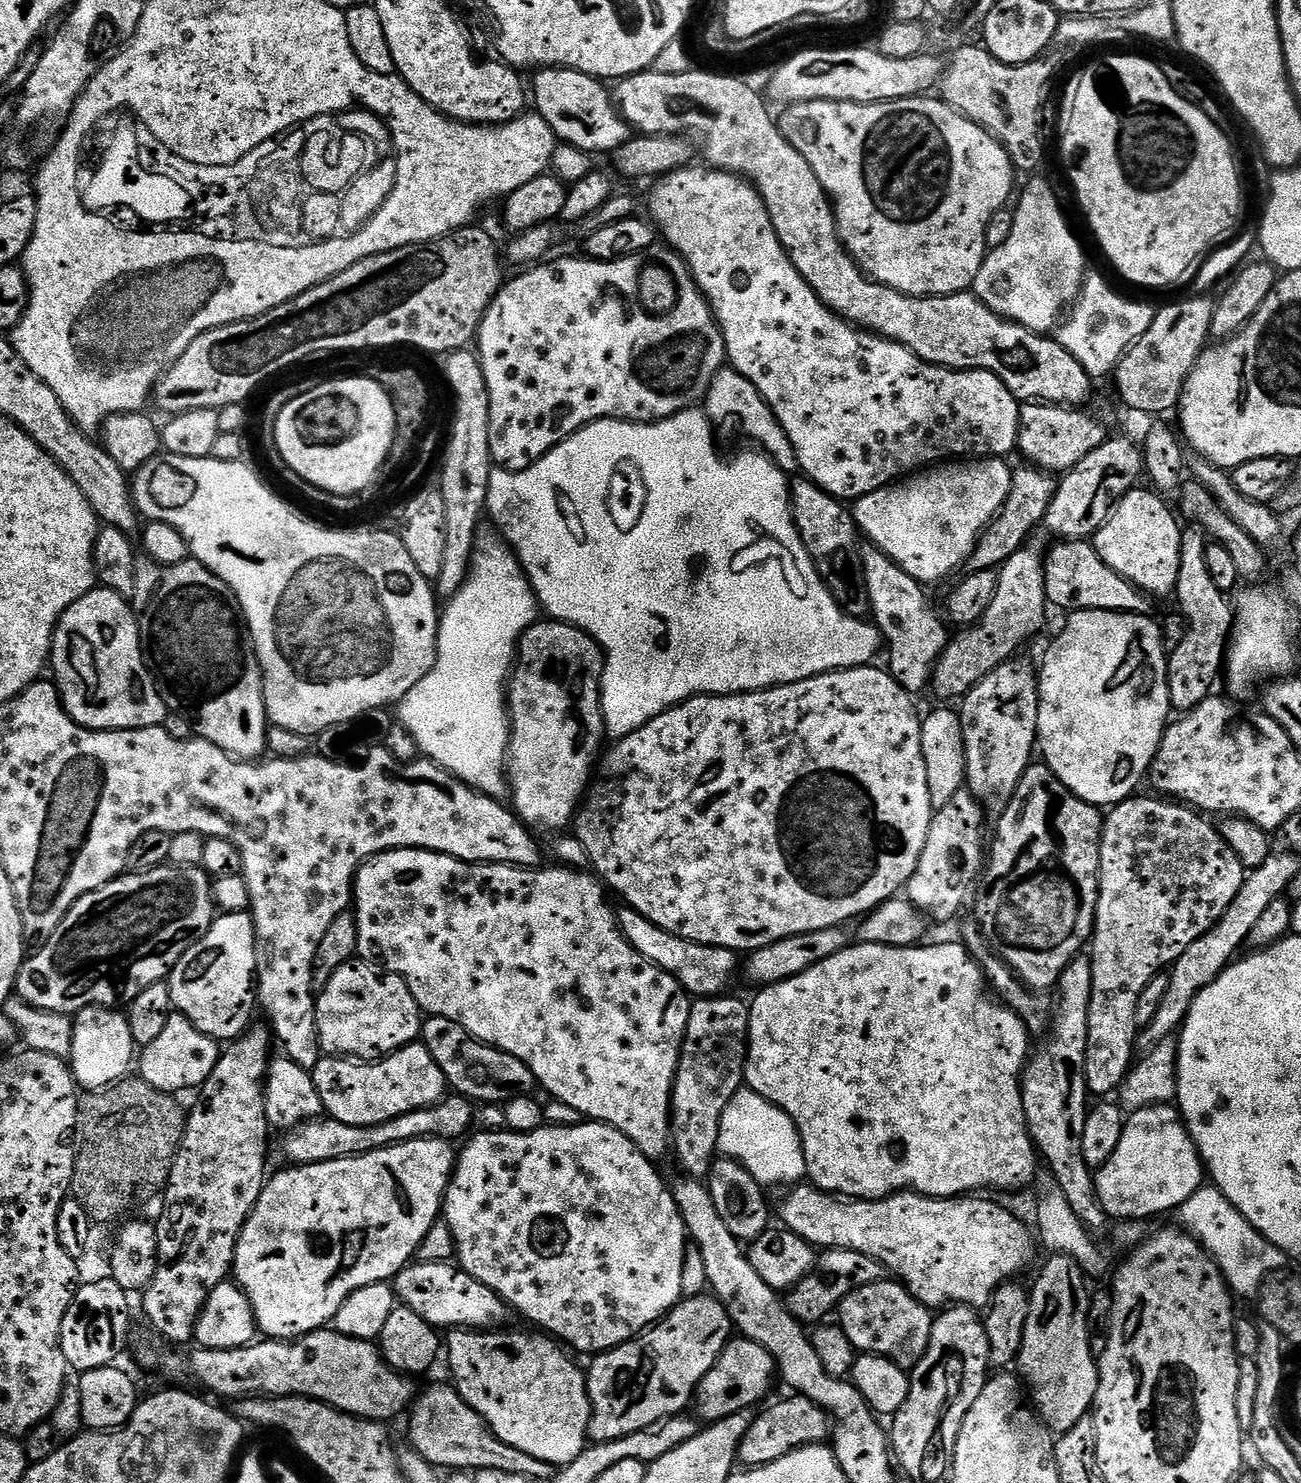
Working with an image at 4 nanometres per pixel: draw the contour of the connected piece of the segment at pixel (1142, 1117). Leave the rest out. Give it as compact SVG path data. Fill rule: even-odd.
M1158 1103L1139 1109L1125 1119L1118 1150L1095 1173L1094 1191L1105 1217L1116 1222L1148 1222L1151 1216L1175 1213L1205 1180L1204 1161L1179 1111L1171 1103Z

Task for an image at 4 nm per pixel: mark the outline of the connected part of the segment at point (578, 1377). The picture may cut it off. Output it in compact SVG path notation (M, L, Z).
M452 1330L447 1333L446 1360L448 1356L448 1368L452 1371L453 1378L456 1379L456 1381L454 1381L456 1391L459 1392L460 1397L487 1422L495 1436L502 1438L502 1442L506 1442L506 1446L514 1446L516 1449L524 1451L525 1454L531 1454L533 1458L542 1458L542 1462L550 1462L557 1466L574 1462L574 1458L578 1458L578 1454L582 1454L582 1450L590 1440L588 1427L590 1426L590 1418L592 1417L592 1403L588 1397L585 1369L583 1367L580 1369L579 1366L571 1360L573 1357L569 1355L553 1337L539 1330L528 1330L532 1332L504 1331L508 1330Z

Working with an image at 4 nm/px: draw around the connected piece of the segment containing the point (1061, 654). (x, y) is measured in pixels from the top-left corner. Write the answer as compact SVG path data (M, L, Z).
M1082 610L1071 613L1064 624L1064 629L1056 636L1056 641L1048 648L1044 656L1044 665L1038 668L1038 679L1040 681L1040 705L1038 706L1038 730L1036 739L1038 741L1038 752L1043 763L1048 769L1061 780L1070 791L1078 798L1082 798L1088 804L1097 806L1111 806L1121 804L1129 799L1137 791L1140 783L1145 783L1152 767L1152 759L1158 754L1158 746L1164 737L1164 729L1170 723L1170 715L1173 711L1170 702L1170 690L1168 689L1168 658L1164 647L1162 628L1159 623L1152 621L1151 615L1135 616L1133 612L1107 612L1106 610Z

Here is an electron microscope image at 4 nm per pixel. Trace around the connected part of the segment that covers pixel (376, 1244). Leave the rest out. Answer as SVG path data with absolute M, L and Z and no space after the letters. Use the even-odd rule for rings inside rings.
M405 1140L402 1144L392 1144L388 1148L379 1148L370 1154L351 1156L341 1160L331 1160L321 1164L298 1164L288 1166L285 1172L265 1183L262 1194L256 1203L256 1209L250 1213L244 1229L240 1231L236 1247L236 1262L234 1265L234 1280L246 1294L250 1306L254 1310L256 1327L265 1337L273 1340L296 1340L311 1332L331 1325L336 1319L338 1310L354 1290L371 1284L383 1284L395 1281L396 1275L408 1264L417 1259L417 1252L423 1240L432 1227L438 1224L444 1207L444 1191L452 1180L452 1172L456 1169L458 1152L447 1140Z

